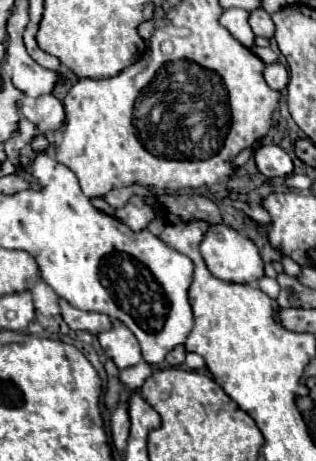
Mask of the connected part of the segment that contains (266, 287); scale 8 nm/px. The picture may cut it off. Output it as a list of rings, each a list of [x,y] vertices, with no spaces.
[[[263,275],[263,277],[257,279],[257,287],[263,293],[267,293],[271,299],[277,299],[277,295],[279,295],[279,283],[277,283],[277,279],[271,279],[267,275]]]

